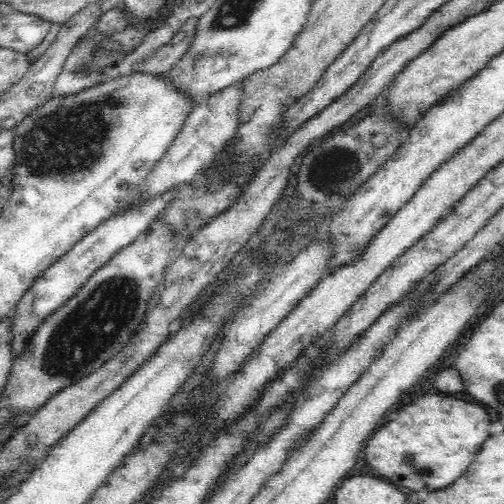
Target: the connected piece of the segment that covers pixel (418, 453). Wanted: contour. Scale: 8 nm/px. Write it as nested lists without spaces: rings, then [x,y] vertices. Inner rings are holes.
[[[420,396],[412,404],[404,406],[396,420],[386,422],[365,440],[366,462],[378,476],[390,478],[396,486],[428,492],[446,488],[468,470],[476,458],[476,448],[488,438],[488,424],[491,421],[484,408],[482,404],[476,406],[452,396]],[[420,468],[428,468],[430,473],[424,476],[414,473]]]

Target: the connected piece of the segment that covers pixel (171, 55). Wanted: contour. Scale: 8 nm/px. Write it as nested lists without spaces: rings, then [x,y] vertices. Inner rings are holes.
[[[198,17],[188,18],[182,24],[182,28],[170,38],[170,42],[156,48],[150,58],[140,60],[134,68],[130,68],[130,73],[144,71],[152,73],[152,75],[159,75],[168,72],[188,52],[188,48],[196,36],[196,22],[198,22]]]

